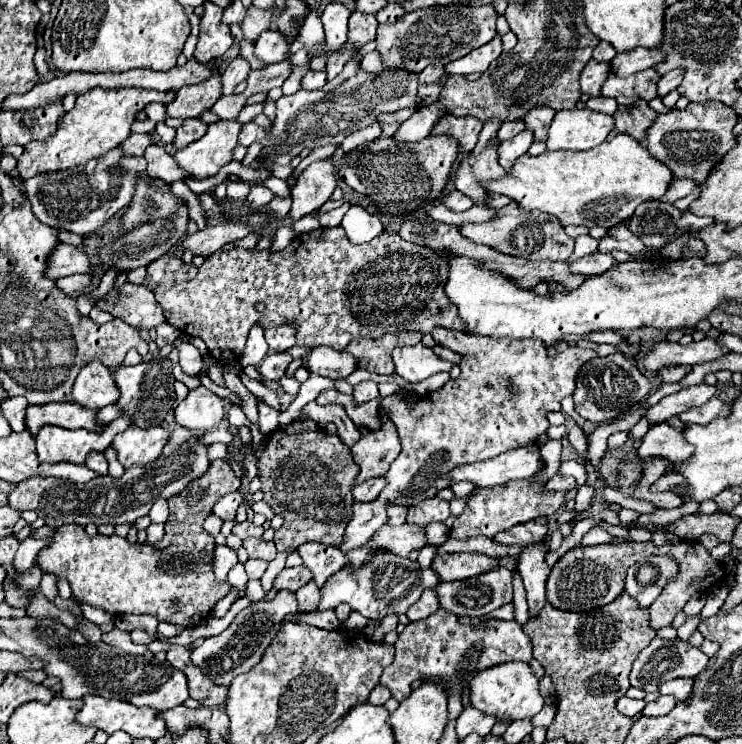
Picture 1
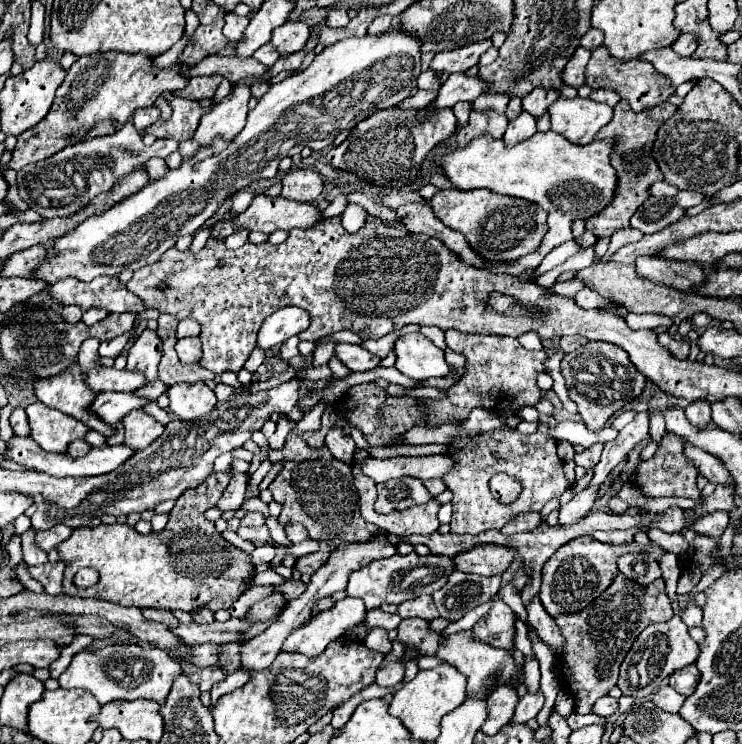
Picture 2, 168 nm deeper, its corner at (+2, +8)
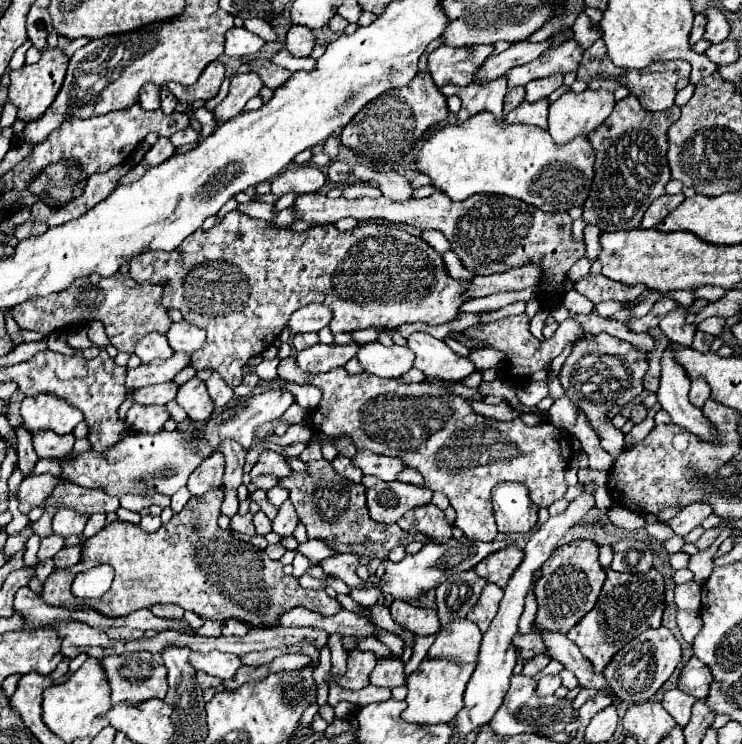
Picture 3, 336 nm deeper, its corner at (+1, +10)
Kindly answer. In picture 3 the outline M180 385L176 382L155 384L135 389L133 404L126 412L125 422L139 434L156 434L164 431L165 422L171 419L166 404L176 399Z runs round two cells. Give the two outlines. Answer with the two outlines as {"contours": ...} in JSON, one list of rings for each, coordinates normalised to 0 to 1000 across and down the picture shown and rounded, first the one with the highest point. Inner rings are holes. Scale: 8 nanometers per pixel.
{"contours":[[[[237,513],[209,516],[182,523],[177,531],[181,542],[195,544],[224,544],[237,536],[243,517]]],[[[179,542],[170,554],[168,567],[187,583],[210,583],[221,579],[222,567],[230,563],[224,544]]]]}

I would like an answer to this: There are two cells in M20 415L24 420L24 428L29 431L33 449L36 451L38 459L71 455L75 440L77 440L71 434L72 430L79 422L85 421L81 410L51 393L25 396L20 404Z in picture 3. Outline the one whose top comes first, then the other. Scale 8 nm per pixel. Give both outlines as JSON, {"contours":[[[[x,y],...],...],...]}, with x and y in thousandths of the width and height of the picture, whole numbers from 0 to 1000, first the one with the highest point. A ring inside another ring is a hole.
{"contours":[[[[69,528],[34,532],[27,558],[36,578],[67,577],[75,583],[96,583],[106,567],[115,566],[109,551]]],[[[67,577],[38,578],[51,617],[96,612],[102,587],[98,583],[75,583]]]]}

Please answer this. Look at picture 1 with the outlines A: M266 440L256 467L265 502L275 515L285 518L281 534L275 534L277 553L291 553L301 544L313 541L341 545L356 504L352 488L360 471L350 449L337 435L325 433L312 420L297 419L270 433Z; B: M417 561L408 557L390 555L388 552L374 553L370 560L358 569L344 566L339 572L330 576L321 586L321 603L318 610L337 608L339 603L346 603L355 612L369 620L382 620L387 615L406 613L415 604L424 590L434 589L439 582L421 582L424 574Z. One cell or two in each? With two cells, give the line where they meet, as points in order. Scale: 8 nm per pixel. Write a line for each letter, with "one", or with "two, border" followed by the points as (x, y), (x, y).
A: one
B: one

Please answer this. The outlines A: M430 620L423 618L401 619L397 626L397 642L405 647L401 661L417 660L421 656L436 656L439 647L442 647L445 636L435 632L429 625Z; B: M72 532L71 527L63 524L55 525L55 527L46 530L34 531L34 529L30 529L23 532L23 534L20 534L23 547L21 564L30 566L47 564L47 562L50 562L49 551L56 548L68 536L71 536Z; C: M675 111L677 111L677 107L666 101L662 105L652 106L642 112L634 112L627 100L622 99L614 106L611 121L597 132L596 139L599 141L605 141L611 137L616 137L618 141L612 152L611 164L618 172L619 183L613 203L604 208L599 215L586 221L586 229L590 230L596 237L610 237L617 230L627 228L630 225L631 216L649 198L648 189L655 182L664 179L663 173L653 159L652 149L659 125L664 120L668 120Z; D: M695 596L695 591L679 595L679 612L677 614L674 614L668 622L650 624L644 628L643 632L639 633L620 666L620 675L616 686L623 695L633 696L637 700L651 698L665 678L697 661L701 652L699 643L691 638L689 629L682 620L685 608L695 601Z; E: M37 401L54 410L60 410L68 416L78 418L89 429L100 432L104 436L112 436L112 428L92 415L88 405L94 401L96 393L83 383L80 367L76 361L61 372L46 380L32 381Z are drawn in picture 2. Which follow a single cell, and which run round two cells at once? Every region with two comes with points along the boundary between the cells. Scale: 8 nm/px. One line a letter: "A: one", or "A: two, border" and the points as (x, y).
A: one
B: two, border (35, 531), (34, 543), (48, 552)
C: one
D: one
E: one

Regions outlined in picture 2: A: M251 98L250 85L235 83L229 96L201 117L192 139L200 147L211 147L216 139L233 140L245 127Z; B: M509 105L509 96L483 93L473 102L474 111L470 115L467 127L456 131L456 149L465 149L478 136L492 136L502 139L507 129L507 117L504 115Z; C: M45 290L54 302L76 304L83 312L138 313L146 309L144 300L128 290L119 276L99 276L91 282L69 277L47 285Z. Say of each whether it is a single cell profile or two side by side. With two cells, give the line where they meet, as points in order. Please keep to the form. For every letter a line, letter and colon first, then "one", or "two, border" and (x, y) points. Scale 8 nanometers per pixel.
A: one
B: two, border (474, 111), (495, 111), (503, 114)
C: one

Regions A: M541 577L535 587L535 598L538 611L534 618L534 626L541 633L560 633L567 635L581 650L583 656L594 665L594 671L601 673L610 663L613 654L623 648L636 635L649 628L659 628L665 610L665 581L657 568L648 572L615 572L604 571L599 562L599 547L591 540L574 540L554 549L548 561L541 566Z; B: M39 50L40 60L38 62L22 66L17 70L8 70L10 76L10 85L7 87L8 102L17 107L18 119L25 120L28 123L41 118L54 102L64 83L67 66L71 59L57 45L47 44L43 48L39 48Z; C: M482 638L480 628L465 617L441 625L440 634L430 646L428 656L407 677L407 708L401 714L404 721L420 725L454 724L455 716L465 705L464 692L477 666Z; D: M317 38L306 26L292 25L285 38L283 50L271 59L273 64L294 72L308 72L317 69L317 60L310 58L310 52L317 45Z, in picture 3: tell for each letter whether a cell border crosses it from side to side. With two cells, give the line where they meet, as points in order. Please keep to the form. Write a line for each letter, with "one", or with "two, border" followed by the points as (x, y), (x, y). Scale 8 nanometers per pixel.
A: two, border (606, 571), (605, 580), (592, 609), (567, 635)
B: one
C: two, border (426, 657), (451, 659), (476, 663)
D: two, border (284, 49), (297, 56), (309, 57)

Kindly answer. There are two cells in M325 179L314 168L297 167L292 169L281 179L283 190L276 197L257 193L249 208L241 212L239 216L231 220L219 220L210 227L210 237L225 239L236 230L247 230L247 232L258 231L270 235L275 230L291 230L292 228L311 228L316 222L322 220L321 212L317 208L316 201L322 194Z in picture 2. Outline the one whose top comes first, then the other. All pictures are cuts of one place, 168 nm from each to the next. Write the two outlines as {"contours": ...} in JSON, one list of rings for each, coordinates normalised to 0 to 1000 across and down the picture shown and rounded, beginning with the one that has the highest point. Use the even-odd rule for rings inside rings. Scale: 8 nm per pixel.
{"contours":[[[[400,224],[394,227],[379,241],[380,266],[408,273],[426,273],[434,261],[438,241],[423,226]]],[[[346,259],[336,276],[336,280],[325,285],[322,290],[311,296],[295,296],[283,305],[283,319],[303,321],[318,309],[333,309],[333,312],[348,310],[364,316],[371,309],[392,309],[394,306],[419,306],[426,298],[434,296],[433,285],[426,273],[408,273],[396,269],[387,269],[377,262],[372,265],[358,263]]]]}

